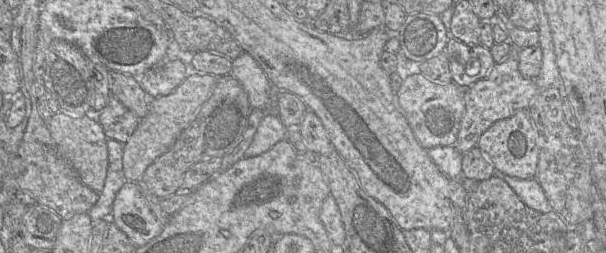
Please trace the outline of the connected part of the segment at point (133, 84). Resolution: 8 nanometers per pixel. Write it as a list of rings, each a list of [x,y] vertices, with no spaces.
[[[109,70],[109,88],[111,96],[116,97],[126,108],[140,120],[149,111],[149,97],[143,90],[139,77]]]

